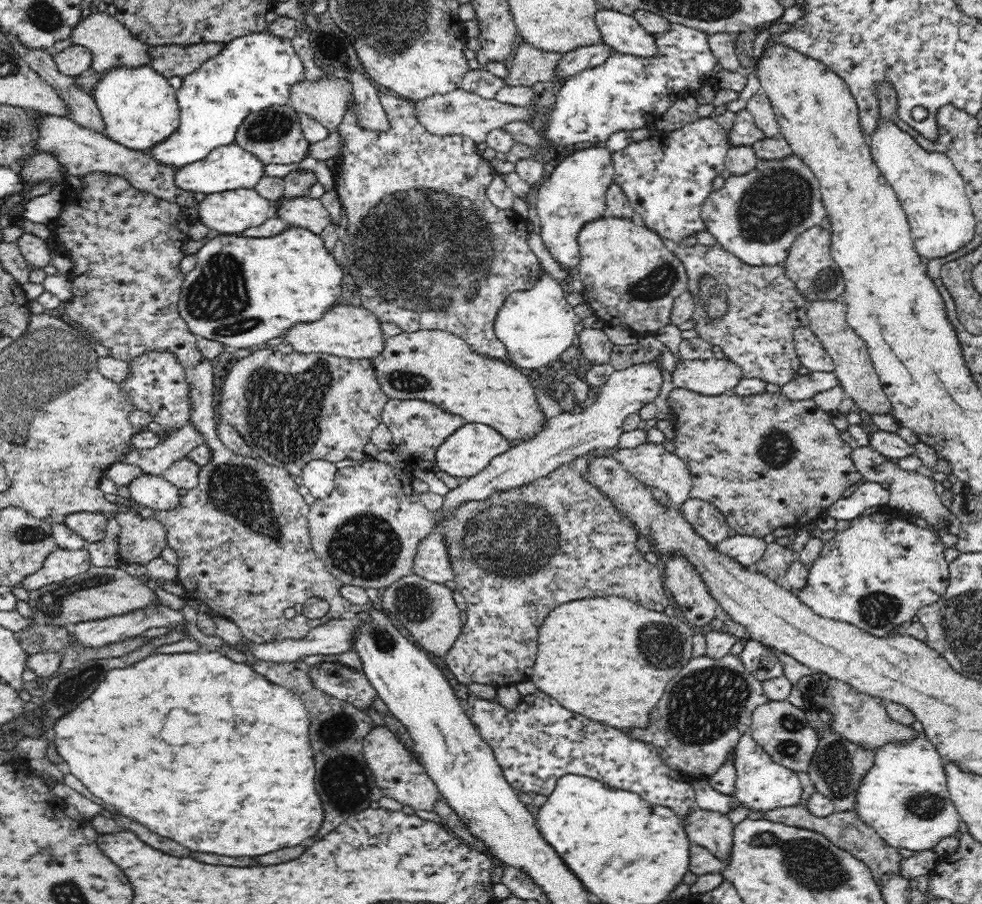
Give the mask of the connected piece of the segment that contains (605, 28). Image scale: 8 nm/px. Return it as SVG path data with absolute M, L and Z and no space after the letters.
M598 6L595 14L601 42L631 56L656 56L654 37L634 17L616 9Z

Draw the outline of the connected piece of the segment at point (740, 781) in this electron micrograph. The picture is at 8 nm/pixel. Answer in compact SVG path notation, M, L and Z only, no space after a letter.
M749 727L740 737L736 748L734 765L737 770L737 779L733 794L740 805L744 805L752 811L768 812L768 810L788 808L801 804L804 787L802 787L796 771L774 761L752 738Z

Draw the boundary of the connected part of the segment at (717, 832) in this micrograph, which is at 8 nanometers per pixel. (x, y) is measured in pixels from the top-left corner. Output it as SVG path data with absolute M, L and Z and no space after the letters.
M692 807L683 819L691 844L706 848L715 857L727 862L732 848L734 824L727 814Z

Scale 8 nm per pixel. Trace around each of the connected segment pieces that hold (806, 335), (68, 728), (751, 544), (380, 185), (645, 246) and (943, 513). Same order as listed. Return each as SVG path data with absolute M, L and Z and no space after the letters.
M800 328L794 332L795 349L802 366L813 372L832 372L835 364L831 356L824 350L817 336L810 328Z
M219 651L148 657L130 668L109 670L78 708L55 720L51 739L56 752L90 794L196 852L252 858L316 836L324 822L324 806L314 786L314 756L308 740L312 716L304 702Z
M738 534L733 538L726 538L714 546L747 568L751 568L757 561L760 561L767 550L767 544L764 540Z
M379 94L382 109L388 118L388 130L369 130L359 122L357 116L357 104L350 103L346 114L342 116L342 122L338 124L339 147L336 156L333 156L334 165L331 169L334 180L334 191L344 208L346 215L346 228L344 236L339 240L345 247L347 264L345 271L350 273L357 284L361 305L372 311L381 323L394 323L402 328L403 333L419 332L422 330L443 331L459 336L468 346L481 355L506 360L510 353L508 347L498 339L495 332L496 316L504 299L514 291L523 291L534 288L543 274L543 268L527 243L529 232L526 230L527 223L513 209L501 209L495 207L487 196L488 188L492 180L497 178L495 163L482 157L476 149L476 143L463 134L437 135L428 131L419 120L419 109L417 104L409 99L397 98L392 94Z
M614 215L608 217L602 216L584 224L578 233L577 243L579 246L580 258L578 266L574 271L574 275L583 284L583 302L590 306L595 316L601 319L605 324L628 329L638 335L656 334L658 329L671 324L669 316L673 307L673 302L676 300L677 296L688 291L688 277L684 265L678 260L678 258L676 258L676 255L673 252L670 252L666 248L663 239L658 233L652 231L646 226L637 226L632 219L629 218L615 217Z
M861 446L852 449L851 459L854 468L861 474L863 480L876 482L878 484L890 484L889 506L897 508L901 512L909 513L911 510L919 512L921 518L932 525L930 530L939 530L936 532L939 537L945 534L959 536L961 523L959 517L956 517L948 511L948 503L945 503L942 497L939 497L935 488L935 481L928 476L924 476L917 471L902 469L892 462L891 458L880 454L870 446Z

